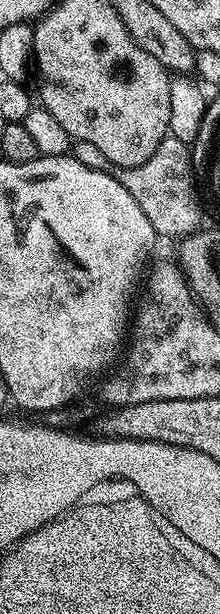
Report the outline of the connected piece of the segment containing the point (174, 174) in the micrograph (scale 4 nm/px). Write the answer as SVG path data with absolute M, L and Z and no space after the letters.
M167 137L160 141L156 153L144 161L144 165L135 167L120 168L96 145L88 145L88 141L77 141L73 144L72 154L74 158L80 160L88 169L96 169L100 173L108 173L116 176L120 185L132 193L132 201L144 209L144 217L152 221L152 229L159 236L167 235L170 239L181 241L187 235L193 235L195 231L203 226L202 211L198 208L198 191L194 188L194 171L190 168L190 151L191 148L184 141Z

